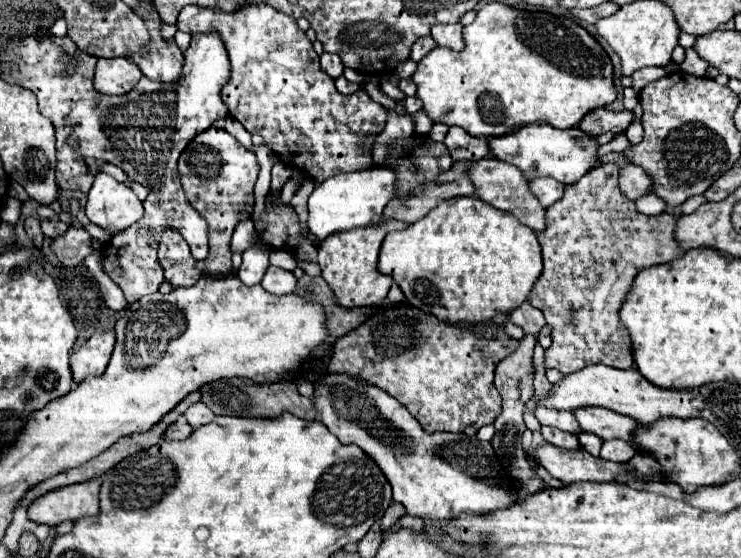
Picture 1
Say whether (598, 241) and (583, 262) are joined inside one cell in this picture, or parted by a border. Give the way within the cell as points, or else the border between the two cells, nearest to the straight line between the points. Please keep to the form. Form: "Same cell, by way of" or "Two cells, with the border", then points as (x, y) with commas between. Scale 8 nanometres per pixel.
Same cell, by way of (593, 241), (584, 252)

